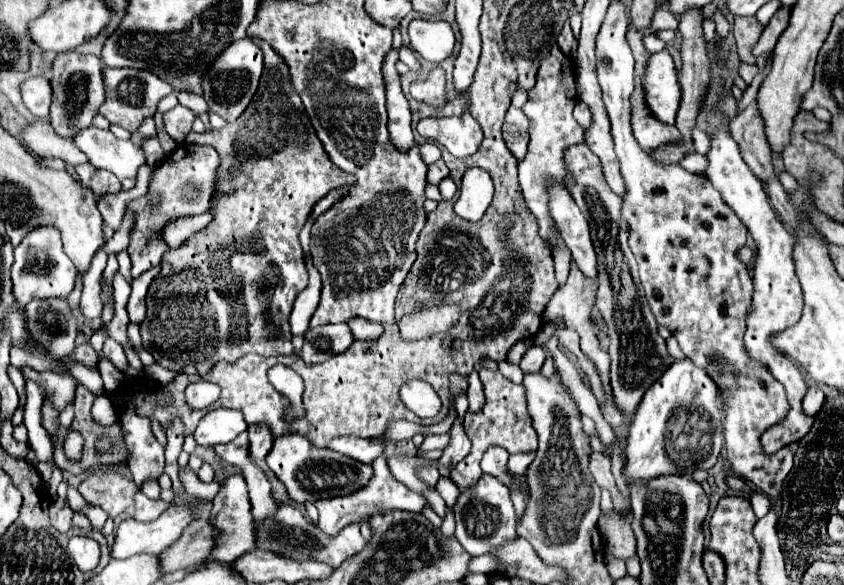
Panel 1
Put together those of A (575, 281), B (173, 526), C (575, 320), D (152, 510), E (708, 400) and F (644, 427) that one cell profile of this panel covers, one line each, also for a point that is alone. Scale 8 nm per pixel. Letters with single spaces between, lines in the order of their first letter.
A C
B
D
E F

